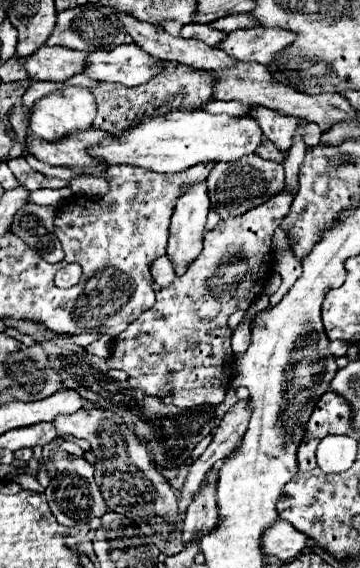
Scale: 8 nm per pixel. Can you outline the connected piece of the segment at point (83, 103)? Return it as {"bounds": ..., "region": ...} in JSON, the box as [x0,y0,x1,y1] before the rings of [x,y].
{"bounds":[29,87,95,141],"region":[[[67,87],[61,93],[53,93],[53,95],[47,95],[39,101],[35,101],[31,121],[29,121],[29,131],[45,141],[61,141],[63,137],[89,129],[93,119],[95,119],[95,99],[91,95],[91,89]]]}

